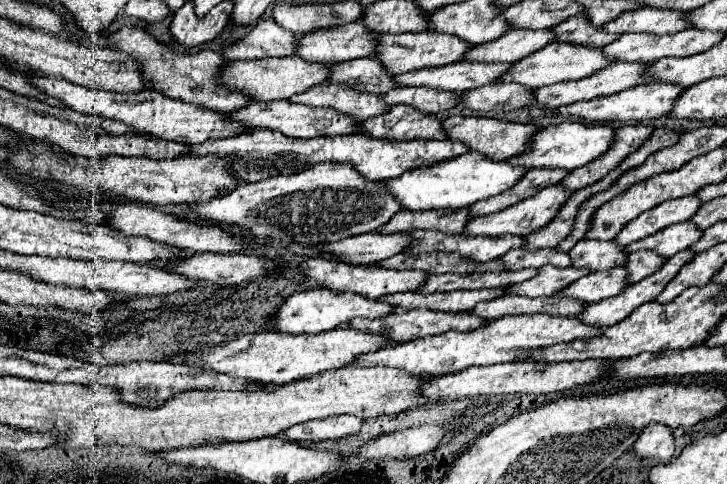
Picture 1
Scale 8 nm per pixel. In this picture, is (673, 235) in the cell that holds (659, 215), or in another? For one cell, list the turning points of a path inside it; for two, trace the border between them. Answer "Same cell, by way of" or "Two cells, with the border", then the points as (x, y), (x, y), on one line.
Two cells, with the border (624, 247), (646, 236), (650, 236), (650, 234), (655, 234), (672, 224), (689, 221)

